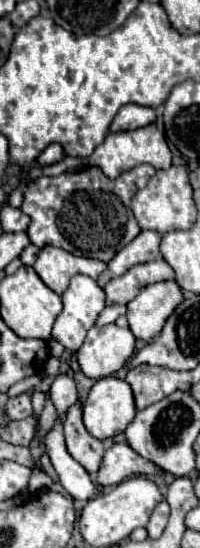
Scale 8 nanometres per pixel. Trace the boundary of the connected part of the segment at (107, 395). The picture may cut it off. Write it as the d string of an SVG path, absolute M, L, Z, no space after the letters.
M120 377L98 379L84 401L84 425L100 441L124 433L134 417L132 387Z

